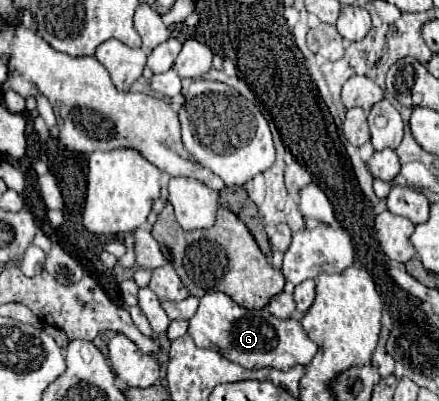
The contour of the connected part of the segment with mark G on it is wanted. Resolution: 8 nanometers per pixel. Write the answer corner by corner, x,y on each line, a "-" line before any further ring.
211,292
199,298
199,308
195,316
189,320
187,334
199,348
213,346
223,356
227,356
229,362
235,362
247,370
259,370
259,368
289,370
295,364
305,366
317,352
315,342
311,342
307,334
303,334
303,328
299,326
297,318
279,320
273,314
267,314
267,308
263,308
261,312
241,308
223,292

